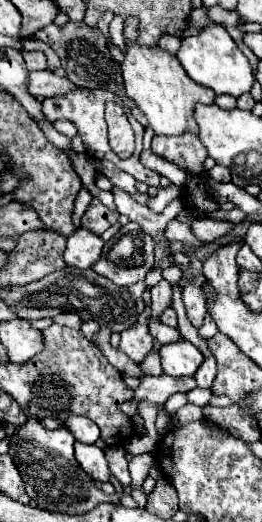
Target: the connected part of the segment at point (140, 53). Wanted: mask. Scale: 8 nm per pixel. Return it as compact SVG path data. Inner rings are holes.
M128 18L124 24L124 36L126 36L126 58L122 62L122 78L126 86L128 98L136 102L136 106L142 110L142 114L148 118L148 126L158 136L180 136L184 132L198 134L198 126L194 120L194 108L196 104L212 104L216 94L192 82L184 68L180 66L178 58L160 50L160 48L144 48L136 44L136 18Z

